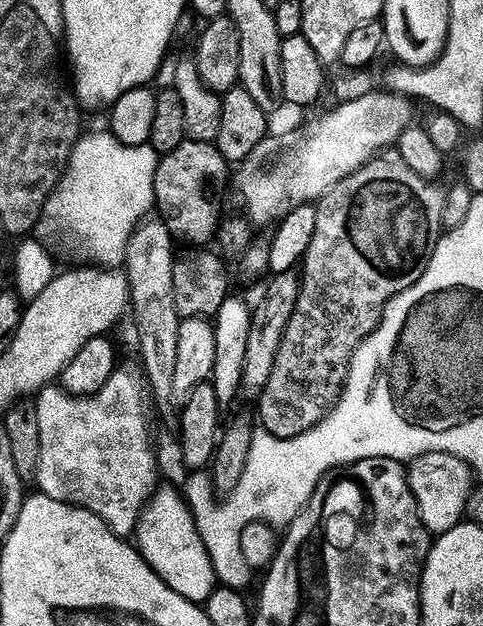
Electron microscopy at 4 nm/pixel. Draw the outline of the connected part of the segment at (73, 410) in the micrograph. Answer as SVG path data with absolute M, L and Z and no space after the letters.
M116 368L109 376L109 380L105 380L105 384L101 384L101 388L92 394L78 395L68 394L59 384L48 384L34 395L34 402L37 412L38 431L40 432L40 455L37 456L37 464L33 477L34 484L38 493L48 494L53 500L61 500L68 502L71 506L80 506L89 512L93 512L97 516L101 516L101 520L105 520L105 524L111 531L120 536L127 536L134 531L135 524L139 520L139 514L143 510L143 503L151 497L155 482L155 454L151 451L151 434L147 431L147 406L143 403L143 394L145 398L145 386L141 381L140 375L135 374L131 370L123 370Z

